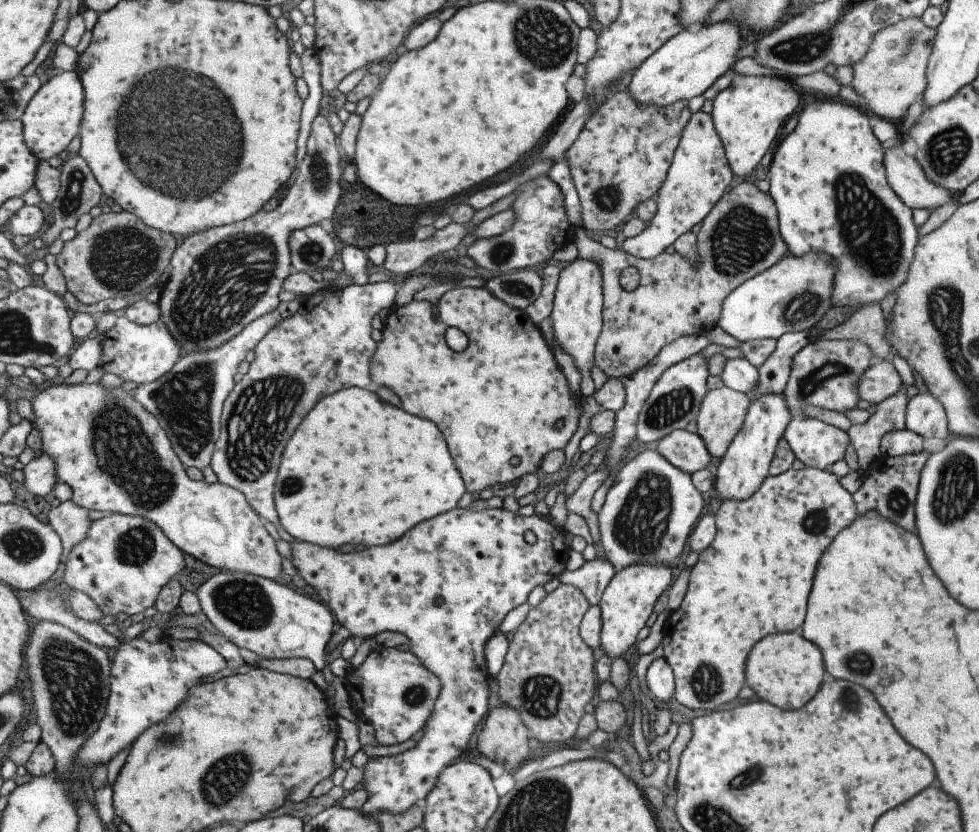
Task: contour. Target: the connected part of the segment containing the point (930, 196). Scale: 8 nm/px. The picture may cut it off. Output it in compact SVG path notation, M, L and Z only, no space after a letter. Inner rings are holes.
M893 146L885 149L882 163L887 184L907 208L923 209L931 213L947 202L958 202L958 195L951 194L940 184L935 186L925 176L917 159L909 158L901 148Z

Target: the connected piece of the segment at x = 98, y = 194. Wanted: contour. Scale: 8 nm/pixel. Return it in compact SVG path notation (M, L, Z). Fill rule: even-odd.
M78 152L69 157L61 166L62 171L62 187L57 200L51 204L52 208L52 224L43 234L42 240L51 246L55 239L60 238L61 231L66 228L75 229L81 220L81 216L89 214L95 206L101 204L103 200L103 187L99 184L97 177L93 174L89 163Z

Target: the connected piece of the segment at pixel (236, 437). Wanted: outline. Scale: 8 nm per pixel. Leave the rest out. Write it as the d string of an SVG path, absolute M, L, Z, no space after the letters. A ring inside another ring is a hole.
M381 281L364 285L349 285L337 291L325 286L312 295L307 295L302 307L291 318L278 324L254 350L255 358L249 370L242 376L241 382L235 385L231 396L224 404L222 414L221 440L217 442L211 468L218 474L224 485L239 489L250 501L250 505L260 514L261 519L270 521L279 538L287 543L295 540L280 524L278 507L275 502L278 474L287 442L291 440L297 426L305 420L307 412L324 396L338 390L359 387L372 388L370 379L370 356L374 355L375 341L369 338L369 320L379 310L389 308L395 298L397 282Z

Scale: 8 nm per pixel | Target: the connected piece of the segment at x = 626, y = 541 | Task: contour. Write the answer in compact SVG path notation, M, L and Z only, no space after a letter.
M656 450L637 452L615 473L597 513L605 558L616 571L635 563L671 566L700 517L702 500L690 474L675 468Z

